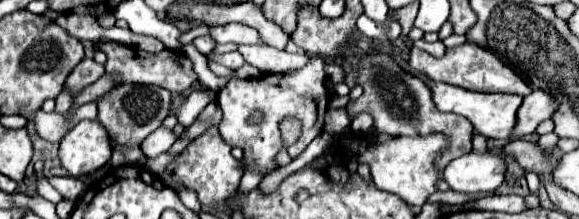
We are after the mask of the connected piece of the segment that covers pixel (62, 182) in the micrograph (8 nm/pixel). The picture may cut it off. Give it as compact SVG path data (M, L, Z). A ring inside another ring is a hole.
M50 176L48 180L62 194L62 198L72 200L72 202L76 202L86 190L84 182L80 182L78 178L72 178L72 176Z

